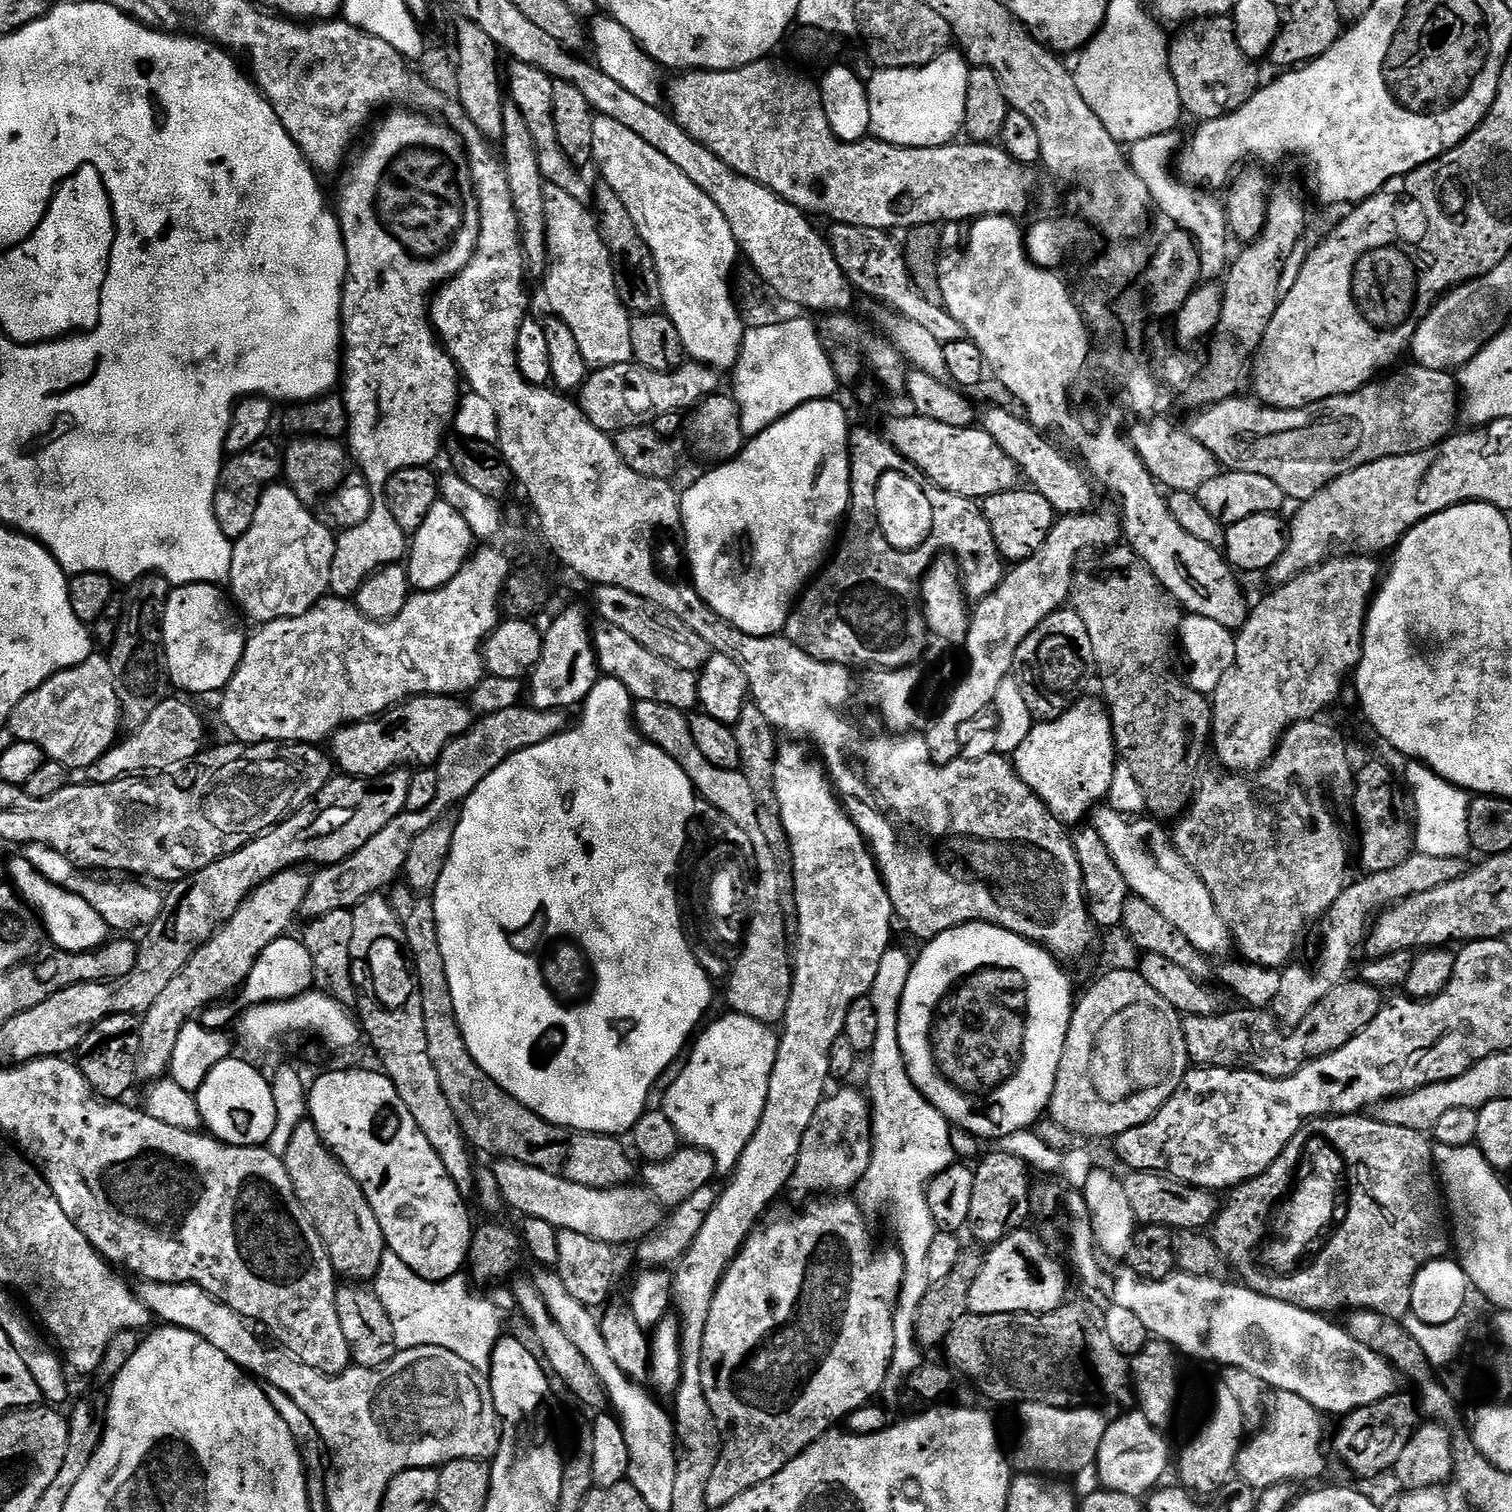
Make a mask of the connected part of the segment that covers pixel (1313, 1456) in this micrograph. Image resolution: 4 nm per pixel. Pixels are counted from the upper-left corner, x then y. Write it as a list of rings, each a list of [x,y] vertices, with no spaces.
[[[1276,1392],[1274,1398],[1276,1398],[1276,1405],[1274,1403],[1271,1405],[1264,1427],[1253,1435],[1236,1454],[1235,1475],[1237,1477],[1240,1475],[1241,1485],[1253,1490],[1273,1488],[1279,1484],[1291,1485],[1292,1480],[1316,1480],[1324,1472],[1324,1452],[1320,1447],[1324,1444],[1325,1417],[1317,1408],[1310,1406],[1306,1398],[1298,1398],[1298,1394]]]

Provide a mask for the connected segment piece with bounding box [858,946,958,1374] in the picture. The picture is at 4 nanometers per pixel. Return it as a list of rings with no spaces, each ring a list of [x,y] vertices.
[[[899,946],[888,948],[886,954],[882,954],[882,962],[878,962],[878,978],[874,978],[870,993],[878,1014],[878,1039],[870,1053],[872,1065],[868,1068],[867,1088],[872,1106],[872,1157],[864,1179],[858,1185],[858,1203],[865,1213],[873,1214],[888,1208],[892,1228],[900,1235],[898,1247],[904,1256],[904,1281],[899,1301],[893,1309],[893,1367],[907,1374],[919,1371],[924,1364],[923,1351],[916,1339],[916,1315],[930,1287],[926,1254],[938,1231],[928,1205],[928,1184],[958,1160],[956,1148],[952,1145],[953,1129],[946,1117],[914,1086],[898,1038],[902,994],[913,963],[913,957],[908,957]]]

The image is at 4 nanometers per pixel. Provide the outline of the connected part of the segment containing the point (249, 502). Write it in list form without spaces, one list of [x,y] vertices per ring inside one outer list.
[[[272,438],[259,440],[250,446],[250,450],[225,459],[214,494],[214,518],[218,518],[218,526],[222,526],[222,534],[226,534],[228,540],[235,542],[246,534],[246,530],[250,530],[250,522],[254,522],[254,513],[258,511],[258,502],[262,502],[262,494],[283,474],[284,454],[281,445],[276,445]]]

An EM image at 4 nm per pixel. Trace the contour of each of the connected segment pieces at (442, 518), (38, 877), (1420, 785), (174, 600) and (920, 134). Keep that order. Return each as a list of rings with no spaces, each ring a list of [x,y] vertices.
[[[439,500],[426,516],[419,530],[410,542],[409,555],[406,560],[408,583],[415,591],[432,592],[440,589],[458,574],[458,570],[471,557],[476,539],[470,526],[458,510],[449,503]]]
[[[18,854],[9,862],[8,876],[7,879],[16,889],[21,900],[36,913],[47,937],[49,934],[57,951],[90,952],[108,942],[110,929],[98,911],[94,910],[93,906],[90,906],[90,903],[84,901],[78,894],[68,893],[52,885],[23,855]]]
[[[1412,762],[1404,772],[1404,780],[1412,791],[1412,800],[1416,803],[1414,816],[1414,848],[1422,855],[1434,855],[1437,858],[1467,857],[1470,852],[1468,843],[1468,806],[1469,793],[1456,788],[1441,776],[1434,774],[1426,765]]]
[[[215,584],[176,586],[169,591],[163,604],[162,657],[168,667],[171,687],[189,692],[184,693],[189,697],[223,693],[242,662],[246,643],[246,631],[240,625],[241,617],[225,589]]]
[[[959,50],[946,51],[934,62],[930,62],[921,68],[882,68],[873,71],[873,76],[870,78],[867,77],[866,80],[870,106],[871,135],[877,140],[885,140],[887,144],[902,146],[903,148],[937,148],[943,144],[953,143],[959,137],[956,135],[961,135],[964,126],[964,115],[966,114],[966,82],[968,81],[969,71],[970,65],[964,59],[964,53]]]

